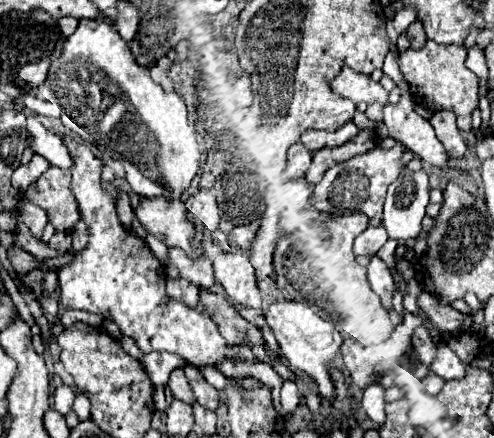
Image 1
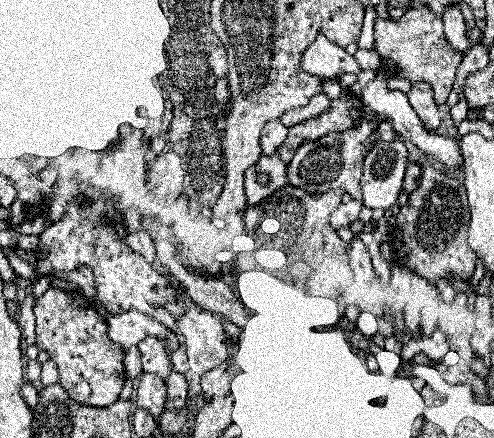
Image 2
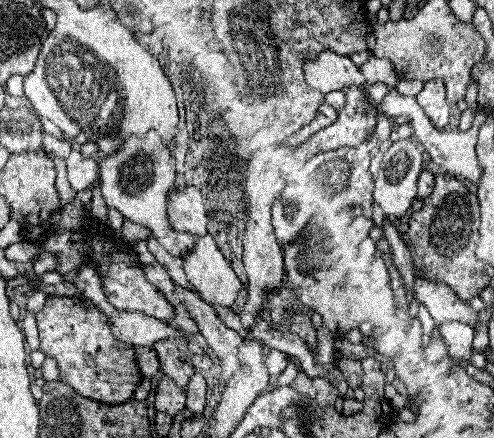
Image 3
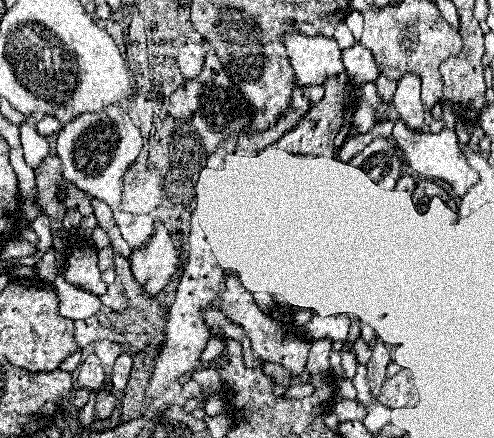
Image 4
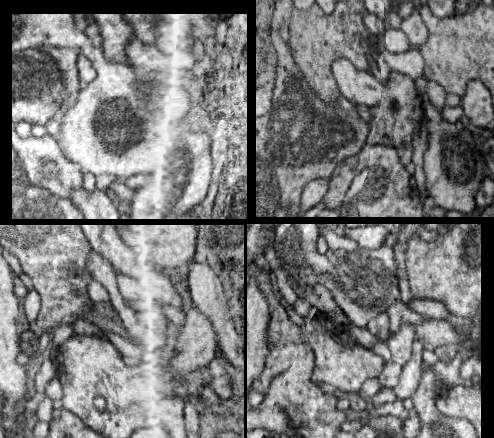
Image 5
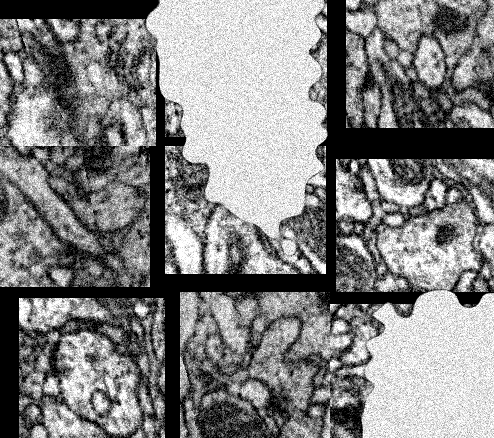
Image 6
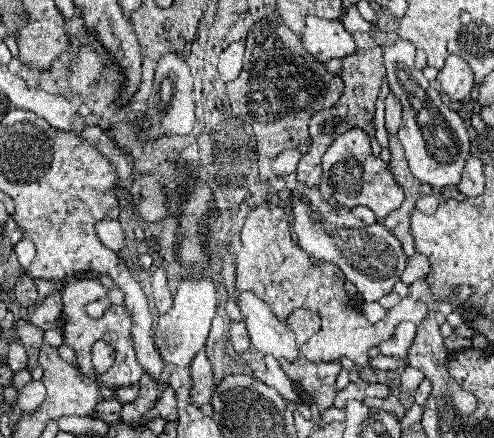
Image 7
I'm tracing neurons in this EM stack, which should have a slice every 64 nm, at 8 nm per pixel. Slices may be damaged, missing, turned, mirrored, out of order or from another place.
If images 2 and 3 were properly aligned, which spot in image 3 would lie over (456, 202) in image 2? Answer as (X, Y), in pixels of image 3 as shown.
(466, 205)

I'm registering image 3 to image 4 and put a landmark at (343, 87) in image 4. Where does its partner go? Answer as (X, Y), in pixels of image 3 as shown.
(361, 92)

